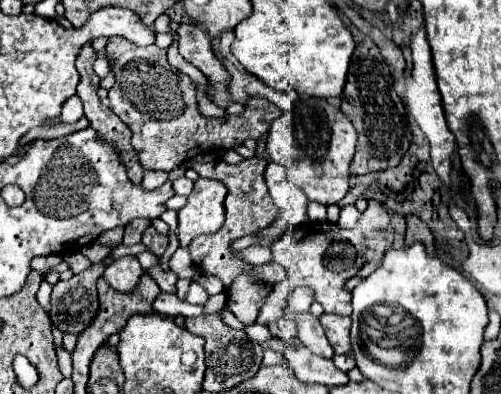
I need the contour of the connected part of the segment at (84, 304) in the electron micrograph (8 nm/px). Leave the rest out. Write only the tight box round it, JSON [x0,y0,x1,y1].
[48,262,104,336]

